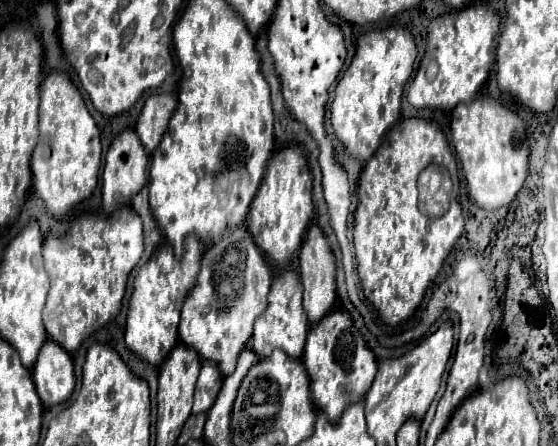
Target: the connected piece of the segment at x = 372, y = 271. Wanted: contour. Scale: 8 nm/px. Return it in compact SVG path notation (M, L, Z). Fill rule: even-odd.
M402 119L388 131L386 139L382 141L374 157L366 163L358 179L360 203L354 213L354 233L352 233L354 237L352 243L356 253L356 271L362 283L364 297L374 305L382 323L386 325L400 325L416 311L416 307L422 303L426 295L426 289L432 285L434 277L440 273L446 257L450 255L452 247L456 245L456 241L464 231L462 207L454 195L448 211L442 217L428 217L418 209L418 175L432 163L446 167L452 173L454 183L458 185L456 159L440 127L426 119Z

